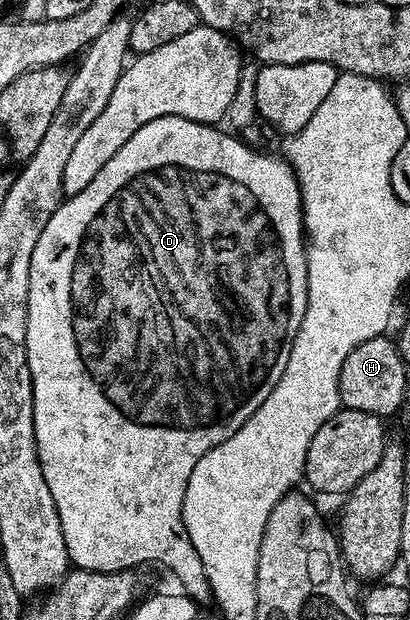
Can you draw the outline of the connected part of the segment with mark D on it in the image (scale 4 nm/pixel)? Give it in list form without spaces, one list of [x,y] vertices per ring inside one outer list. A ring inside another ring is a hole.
[[[159,117],[146,127],[138,127],[134,135],[122,146],[122,151],[90,179],[86,191],[78,191],[78,195],[67,198],[50,215],[50,223],[42,231],[38,243],[34,247],[34,255],[30,259],[30,295],[28,296],[28,322],[26,323],[26,351],[28,366],[32,372],[32,390],[34,391],[34,435],[36,450],[42,467],[42,475],[46,479],[46,487],[50,487],[50,495],[54,495],[54,507],[58,507],[58,519],[62,523],[62,535],[66,539],[69,562],[75,568],[89,569],[99,573],[117,573],[123,569],[136,569],[140,565],[148,565],[157,561],[165,565],[180,580],[179,588],[197,603],[212,601],[212,588],[206,577],[206,567],[202,567],[202,559],[198,559],[198,551],[194,551],[194,543],[190,543],[190,535],[184,526],[182,503],[186,495],[186,483],[190,483],[190,471],[198,464],[198,459],[206,455],[218,443],[230,439],[258,407],[274,391],[278,379],[282,379],[282,371],[286,371],[286,359],[290,359],[290,347],[294,343],[294,335],[298,335],[298,327],[302,323],[302,315],[306,315],[306,299],[308,298],[308,255],[306,252],[306,230],[304,227],[304,204],[300,198],[300,184],[296,182],[296,172],[287,160],[279,156],[271,157],[268,153],[259,153],[259,148],[247,145],[239,136],[231,137],[223,133],[220,127],[203,121],[191,121],[181,117]]]

